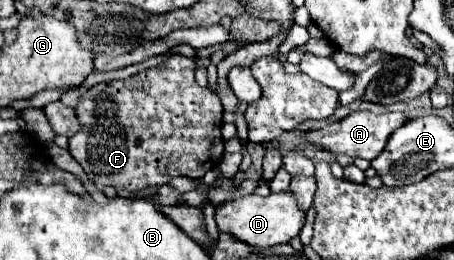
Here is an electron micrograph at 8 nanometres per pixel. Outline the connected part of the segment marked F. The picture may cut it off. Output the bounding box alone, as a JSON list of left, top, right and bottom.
[69,53,223,193]

